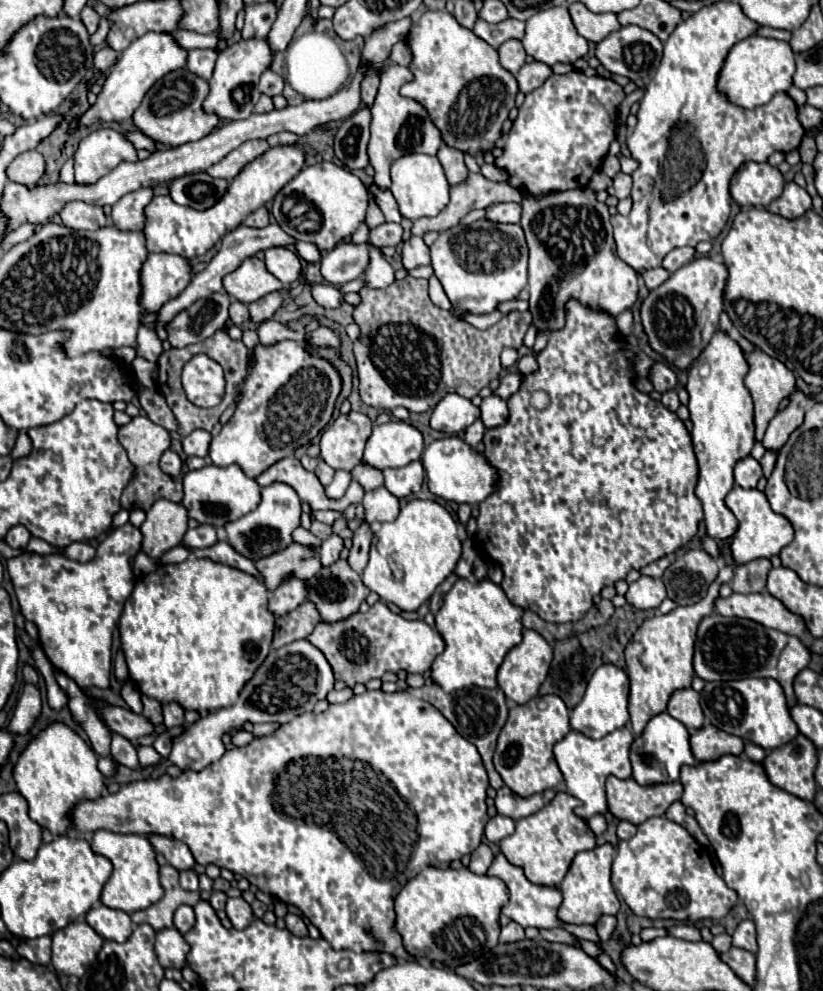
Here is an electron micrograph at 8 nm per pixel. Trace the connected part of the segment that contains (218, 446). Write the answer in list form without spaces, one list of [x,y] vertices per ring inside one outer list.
[[[285,340],[285,342],[273,344],[273,346],[257,344],[255,364],[251,368],[251,374],[245,378],[245,382],[241,386],[241,402],[237,404],[231,420],[211,440],[211,446],[209,446],[211,462],[215,466],[237,464],[249,478],[257,478],[263,470],[267,470],[277,460],[281,460],[285,456],[293,456],[293,452],[299,446],[311,444],[311,440],[331,420],[339,390],[341,390],[339,374],[327,360],[317,358],[313,354],[313,350],[303,348],[293,340]]]

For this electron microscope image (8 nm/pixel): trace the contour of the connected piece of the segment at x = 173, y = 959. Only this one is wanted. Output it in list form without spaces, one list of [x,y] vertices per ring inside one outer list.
[[[167,928],[167,930],[157,932],[155,954],[163,968],[179,968],[181,970],[183,966],[187,966],[187,960],[185,960],[187,952],[189,952],[189,944],[183,940],[179,930]]]

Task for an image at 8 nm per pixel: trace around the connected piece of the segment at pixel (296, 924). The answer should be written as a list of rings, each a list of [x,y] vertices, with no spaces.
[[[287,914],[287,916],[285,916],[285,922],[287,922],[287,930],[289,930],[291,934],[295,934],[295,936],[307,936],[307,934],[309,934],[305,922],[303,922],[299,916]]]

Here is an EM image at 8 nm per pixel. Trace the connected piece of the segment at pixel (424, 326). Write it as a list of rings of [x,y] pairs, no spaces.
[[[405,276],[403,280],[393,282],[383,290],[361,288],[361,302],[353,310],[353,318],[361,328],[361,336],[353,342],[353,354],[357,360],[357,376],[359,376],[359,394],[367,406],[393,410],[397,406],[407,408],[409,412],[427,412],[439,404],[439,400],[449,394],[461,394],[465,398],[473,398],[481,388],[489,386],[491,380],[499,378],[501,372],[501,350],[523,346],[523,336],[531,326],[531,312],[509,312],[495,326],[487,330],[477,330],[469,322],[455,318],[453,312],[437,308],[427,294],[425,278]]]

